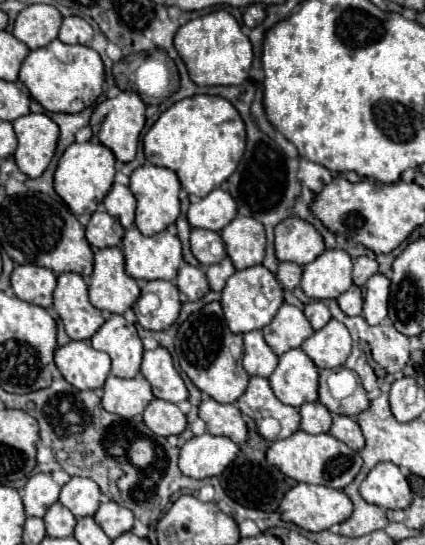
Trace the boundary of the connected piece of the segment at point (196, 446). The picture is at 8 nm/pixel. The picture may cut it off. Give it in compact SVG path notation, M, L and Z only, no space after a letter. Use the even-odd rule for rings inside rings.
M212 434L194 436L180 448L180 470L198 480L218 476L238 456L238 452L238 444L230 438Z

